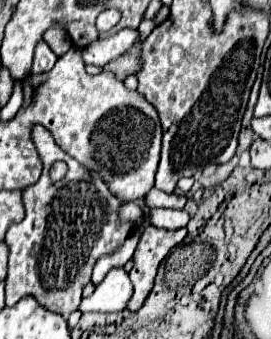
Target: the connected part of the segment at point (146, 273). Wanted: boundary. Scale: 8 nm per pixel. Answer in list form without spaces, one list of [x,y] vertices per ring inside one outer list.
[[[147,225],[141,233],[141,241],[137,245],[137,251],[133,255],[133,269],[129,273],[131,283],[133,283],[133,295],[127,303],[125,309],[129,311],[139,311],[143,301],[153,289],[153,281],[157,275],[159,263],[167,257],[167,253],[179,245],[187,235],[187,229],[177,229],[177,231],[165,231],[157,229],[153,225]]]

